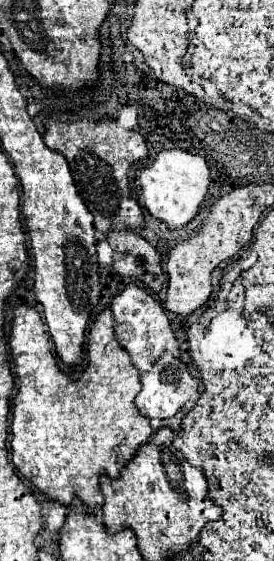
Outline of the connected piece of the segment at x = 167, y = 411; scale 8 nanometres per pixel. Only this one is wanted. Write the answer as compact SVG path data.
M166 353L154 369L142 373L142 391L136 397L136 407L140 415L148 419L170 419L180 409L190 410L195 406L200 395L198 388L198 381L188 373L188 367L180 359L174 359L170 353Z

